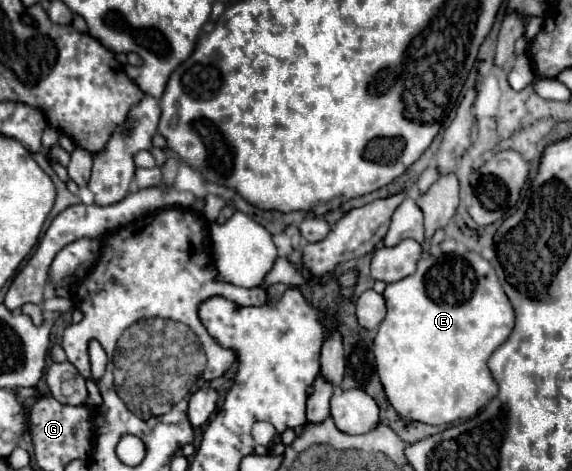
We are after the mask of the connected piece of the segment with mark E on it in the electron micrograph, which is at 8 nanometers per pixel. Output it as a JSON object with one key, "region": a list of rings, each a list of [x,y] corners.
{"region":[[[448,253],[442,257],[426,255],[418,261],[416,273],[390,283],[382,293],[386,317],[374,337],[372,353],[390,405],[406,419],[426,425],[446,425],[474,417],[496,393],[498,385],[488,369],[488,357],[506,341],[514,329],[514,309],[498,285],[494,267],[478,253]]]}

